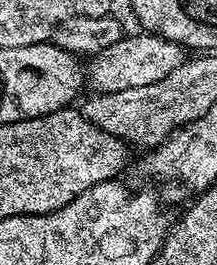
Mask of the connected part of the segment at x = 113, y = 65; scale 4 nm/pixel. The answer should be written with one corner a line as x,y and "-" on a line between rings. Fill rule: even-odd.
149,32
127,33
116,44
108,44
104,52
94,55
84,66
84,78
95,95
124,92
128,88
144,88
144,84
156,84
176,72
188,60
186,47
172,40

